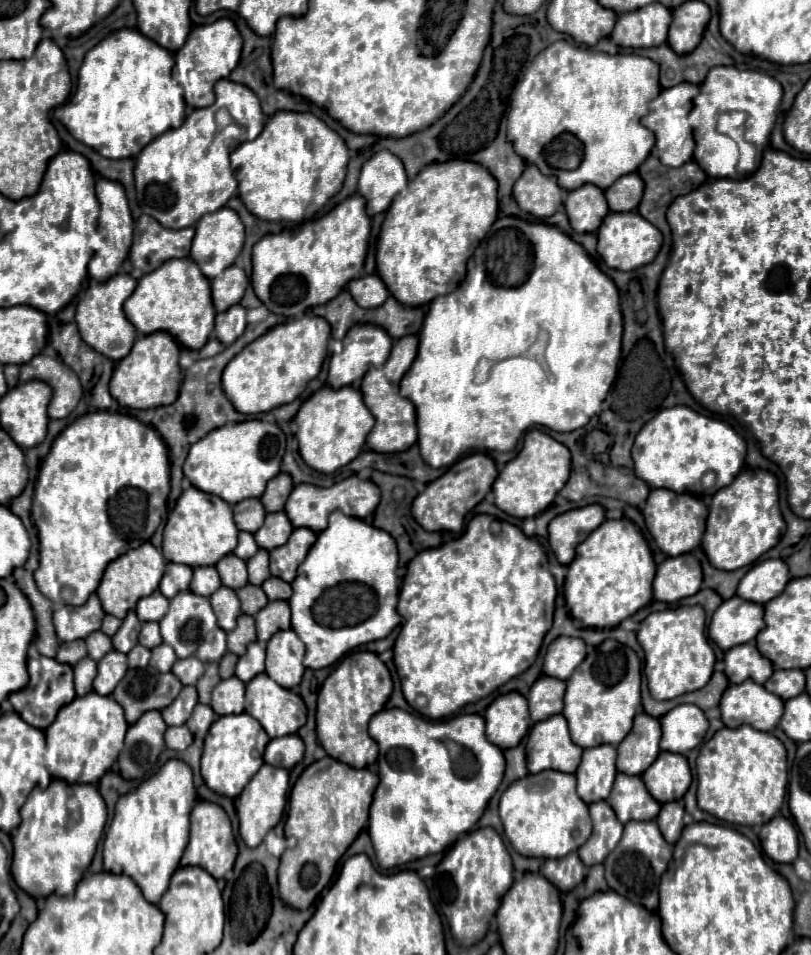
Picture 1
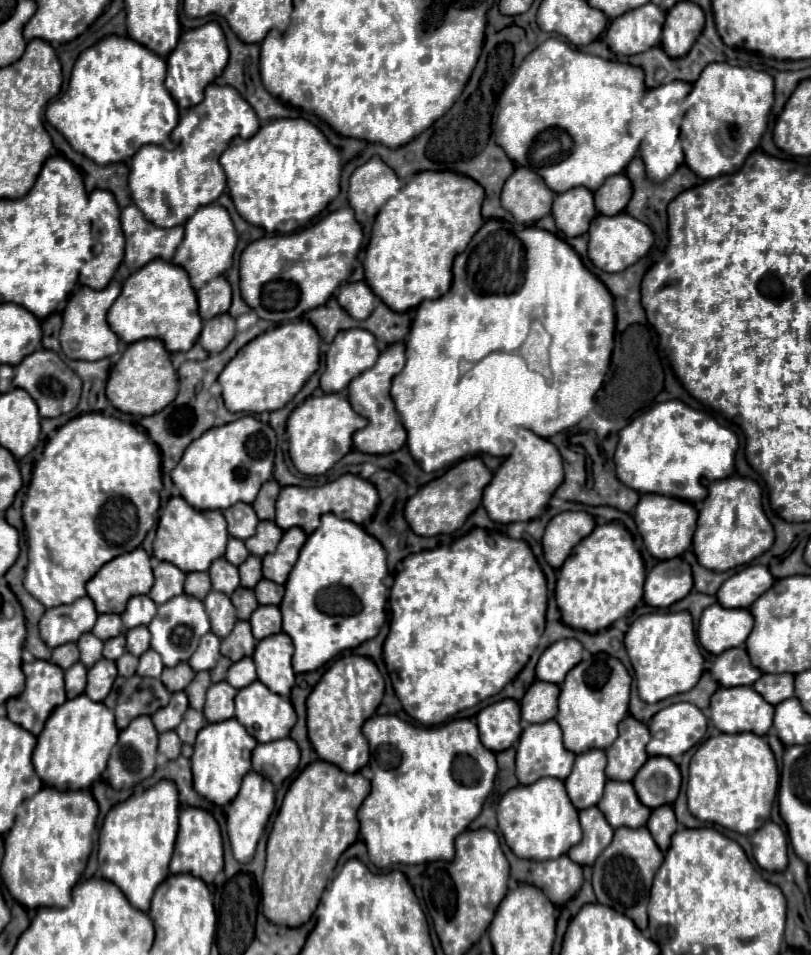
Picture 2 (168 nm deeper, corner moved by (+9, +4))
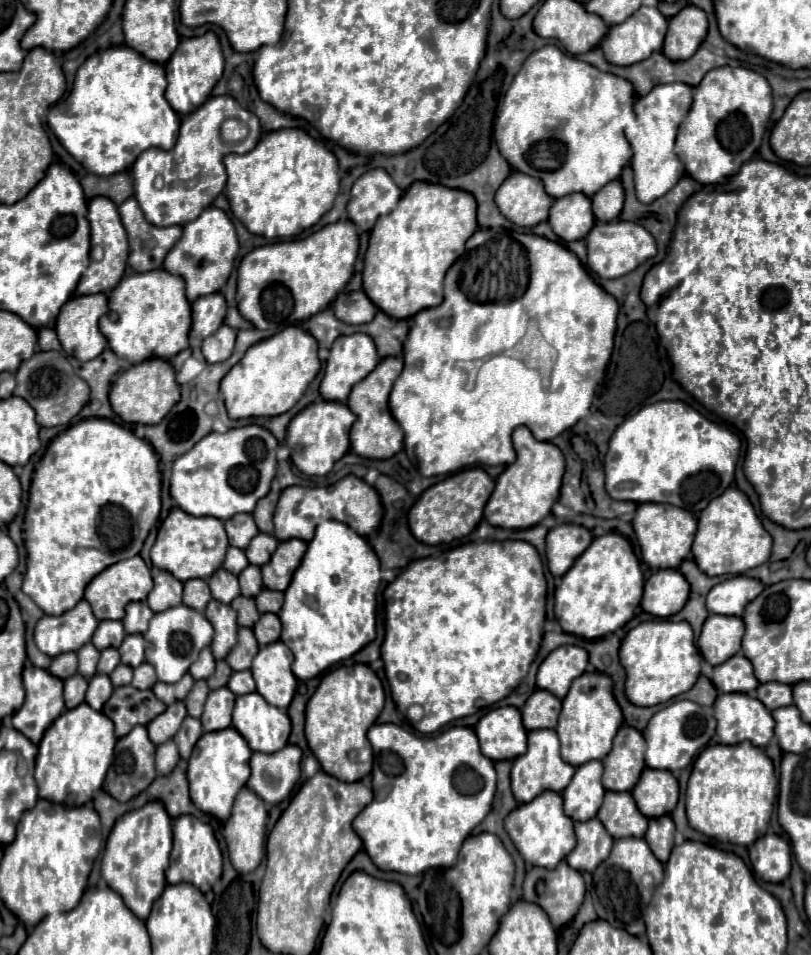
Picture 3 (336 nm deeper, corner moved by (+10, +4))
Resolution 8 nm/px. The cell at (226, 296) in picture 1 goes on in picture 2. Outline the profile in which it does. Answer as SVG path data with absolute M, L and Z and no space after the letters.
M226 276L212 278L206 286L198 290L198 304L200 304L202 320L210 320L214 318L214 314L228 312L230 300L232 300L232 288Z

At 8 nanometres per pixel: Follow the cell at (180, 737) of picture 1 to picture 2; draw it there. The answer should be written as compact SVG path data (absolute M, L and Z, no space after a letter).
M168 730L168 732L162 732L158 736L158 752L162 752L166 758L178 758L180 756L180 748L182 748L182 742L178 738L178 734L174 730Z

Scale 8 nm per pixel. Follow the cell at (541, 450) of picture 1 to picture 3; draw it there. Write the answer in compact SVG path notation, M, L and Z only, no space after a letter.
M525 426L513 430L513 446L517 452L517 460L507 466L505 472L497 478L495 490L485 506L485 520L491 526L525 530L539 524L557 502L561 478L565 472L565 458L555 444L535 440Z

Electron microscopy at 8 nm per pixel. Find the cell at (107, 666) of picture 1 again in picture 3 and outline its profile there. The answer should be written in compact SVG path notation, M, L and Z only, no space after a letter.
M95 674L95 676L89 680L89 690L87 690L85 702L87 702L89 706L93 706L93 710L101 710L101 706L109 700L111 692L113 692L111 680L109 680L105 674Z

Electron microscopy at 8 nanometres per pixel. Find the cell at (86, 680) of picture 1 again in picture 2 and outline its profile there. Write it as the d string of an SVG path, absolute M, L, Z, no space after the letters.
M76 662L70 666L70 670L64 672L64 682L66 682L66 696L76 698L78 694L84 692L86 688L86 666L82 662Z

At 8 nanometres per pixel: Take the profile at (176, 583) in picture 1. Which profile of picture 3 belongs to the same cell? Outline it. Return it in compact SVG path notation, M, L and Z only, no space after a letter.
M157 572L153 578L153 590L149 592L147 604L153 612L167 610L169 606L179 606L181 604L181 592L183 584L169 572Z

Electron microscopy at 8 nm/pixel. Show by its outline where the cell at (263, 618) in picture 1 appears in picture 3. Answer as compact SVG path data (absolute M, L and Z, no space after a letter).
M263 614L257 622L257 626L253 626L255 638L259 642L259 646L267 646L271 642L279 640L281 634L281 620L277 614Z

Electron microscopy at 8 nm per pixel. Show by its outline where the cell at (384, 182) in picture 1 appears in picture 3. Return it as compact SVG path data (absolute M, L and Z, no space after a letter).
M369 170L351 188L351 200L347 204L349 220L357 230L369 232L383 214L389 214L397 206L399 198L401 190L385 170Z

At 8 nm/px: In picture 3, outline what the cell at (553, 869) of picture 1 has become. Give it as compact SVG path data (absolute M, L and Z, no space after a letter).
M559 862L555 870L529 868L523 882L523 900L539 904L547 912L553 928L557 930L561 930L565 924L569 924L575 918L579 906L583 904L583 898L585 898L583 876L577 870L573 870L567 862Z

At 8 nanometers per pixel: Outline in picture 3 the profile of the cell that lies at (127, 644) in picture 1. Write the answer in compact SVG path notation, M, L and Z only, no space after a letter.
M107 648L101 652L99 664L97 664L97 674L111 674L117 664L119 664L119 650Z

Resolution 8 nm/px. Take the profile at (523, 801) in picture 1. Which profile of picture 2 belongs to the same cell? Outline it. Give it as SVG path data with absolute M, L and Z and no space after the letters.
M540 778L534 784L520 784L508 790L496 808L498 828L504 834L506 844L518 858L546 860L558 858L576 846L582 838L582 828L578 822L578 810L570 802L564 782L560 778Z

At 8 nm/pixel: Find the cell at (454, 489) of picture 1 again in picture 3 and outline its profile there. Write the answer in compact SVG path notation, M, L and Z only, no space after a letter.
M481 468L461 470L451 474L449 478L437 482L435 486L427 488L417 504L409 510L409 528L413 536L425 544L449 544L471 534L483 518L483 508L493 492L495 482L491 476Z

